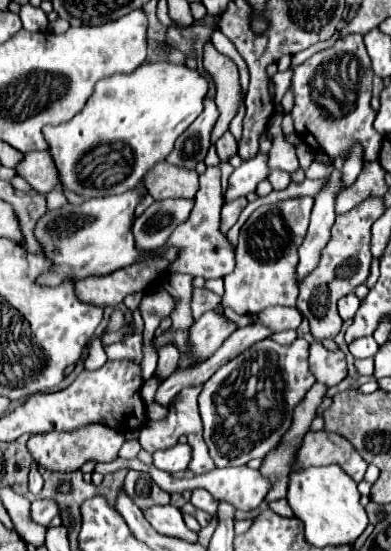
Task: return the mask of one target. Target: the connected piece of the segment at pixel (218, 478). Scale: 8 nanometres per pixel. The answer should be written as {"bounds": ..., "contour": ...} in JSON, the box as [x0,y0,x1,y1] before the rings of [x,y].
{"bounds":[94,458,271,512],"contour":[[[117,458],[117,460],[109,462],[109,464],[97,464],[94,471],[105,476],[105,474],[115,474],[117,470],[123,470],[123,468],[125,468],[125,470],[137,470],[137,472],[147,472],[147,474],[151,474],[151,478],[153,478],[165,492],[169,492],[169,494],[173,494],[173,492],[183,492],[183,490],[205,488],[205,490],[209,490],[209,492],[213,494],[215,500],[227,500],[227,502],[231,502],[237,510],[243,510],[243,512],[251,512],[251,510],[259,508],[259,504],[265,500],[267,492],[271,490],[271,480],[269,480],[267,476],[263,476],[259,470],[251,470],[249,466],[223,468],[223,470],[215,468],[215,470],[211,470],[211,472],[207,472],[207,474],[195,476],[195,478],[191,478],[191,480],[183,480],[183,478],[173,478],[171,474],[167,474],[167,472],[155,468],[155,466],[147,466],[147,464],[143,464],[141,460],[137,460],[137,458],[133,458],[133,460],[121,460],[121,458]]]}

